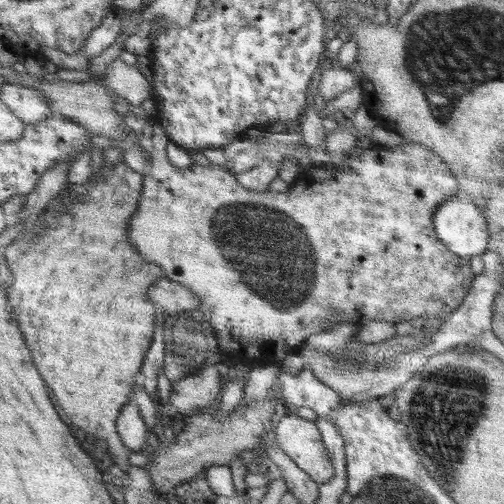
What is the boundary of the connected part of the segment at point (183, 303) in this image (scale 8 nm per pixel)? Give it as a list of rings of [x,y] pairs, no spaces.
[[[166,277],[158,279],[154,288],[150,288],[148,298],[158,309],[164,310],[167,315],[180,311],[199,308],[200,300],[187,287],[171,282]]]

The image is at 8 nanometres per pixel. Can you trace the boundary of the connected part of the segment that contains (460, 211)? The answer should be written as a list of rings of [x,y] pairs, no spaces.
[[[463,194],[444,200],[436,208],[433,226],[438,239],[455,255],[470,259],[472,256],[481,256],[484,252],[489,252],[488,244],[492,234],[489,233],[487,221],[481,210]]]

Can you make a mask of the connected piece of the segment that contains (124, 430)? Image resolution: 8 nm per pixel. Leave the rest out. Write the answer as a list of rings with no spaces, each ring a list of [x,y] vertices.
[[[134,393],[130,394],[128,403],[122,407],[115,426],[124,446],[131,451],[144,451],[152,441],[152,434],[140,415]]]

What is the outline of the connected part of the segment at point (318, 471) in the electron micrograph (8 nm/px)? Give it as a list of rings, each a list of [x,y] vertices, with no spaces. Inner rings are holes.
[[[284,414],[280,421],[274,424],[273,432],[279,447],[290,456],[296,466],[307,472],[314,482],[321,485],[334,477],[334,467],[314,421],[306,420],[298,415]]]

